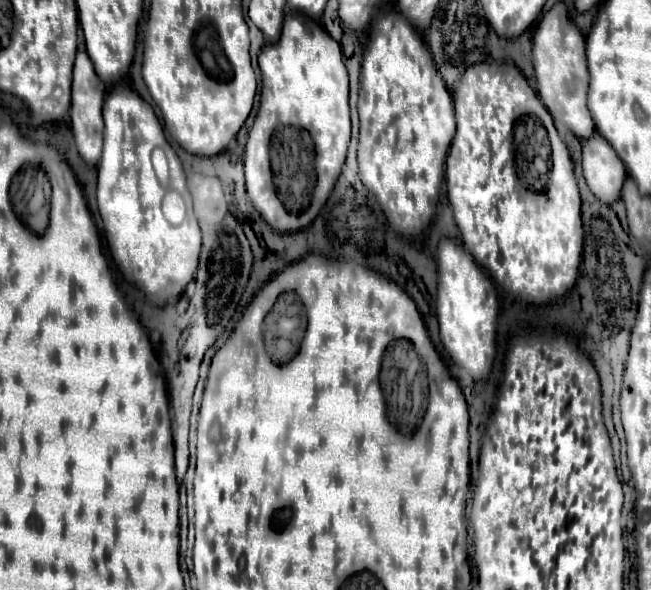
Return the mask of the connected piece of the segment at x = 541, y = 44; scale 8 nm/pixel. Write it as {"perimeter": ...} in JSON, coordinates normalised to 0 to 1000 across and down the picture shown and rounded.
{"perimeter":[[[865,5],[834,22],[819,63],[819,114],[828,168],[853,208],[865,208],[877,225],[902,236],[914,225],[908,192],[902,188],[902,97],[892,53],[874,36]]]}

